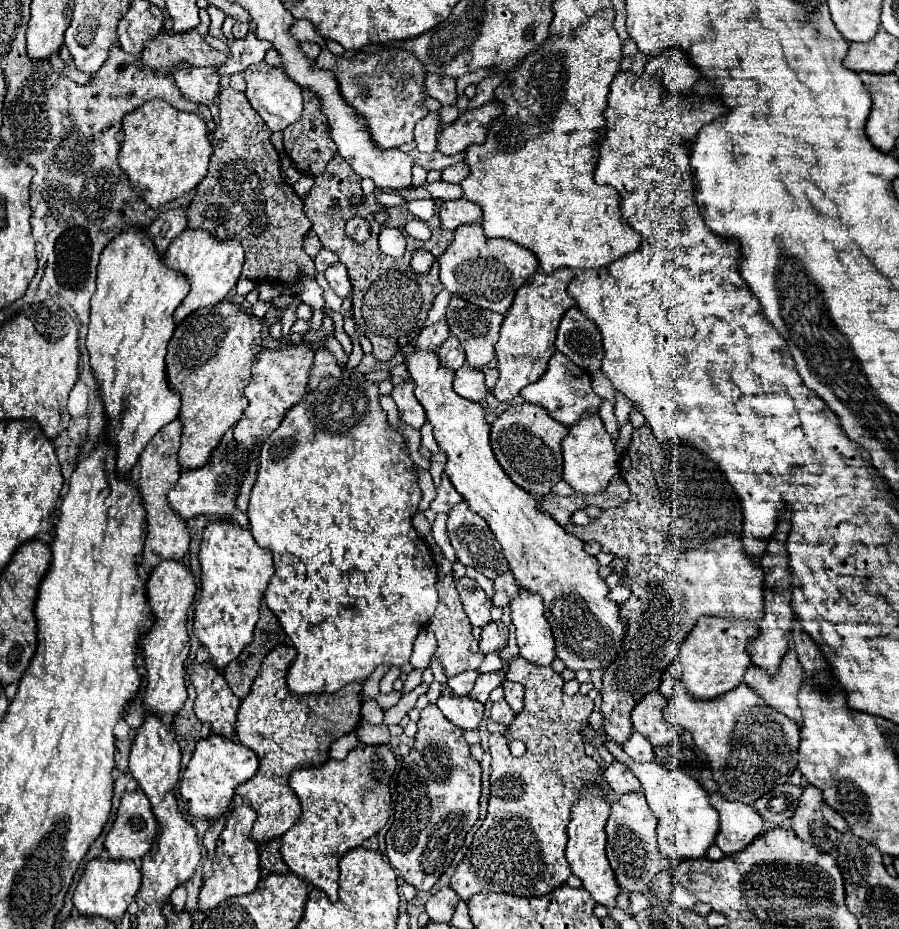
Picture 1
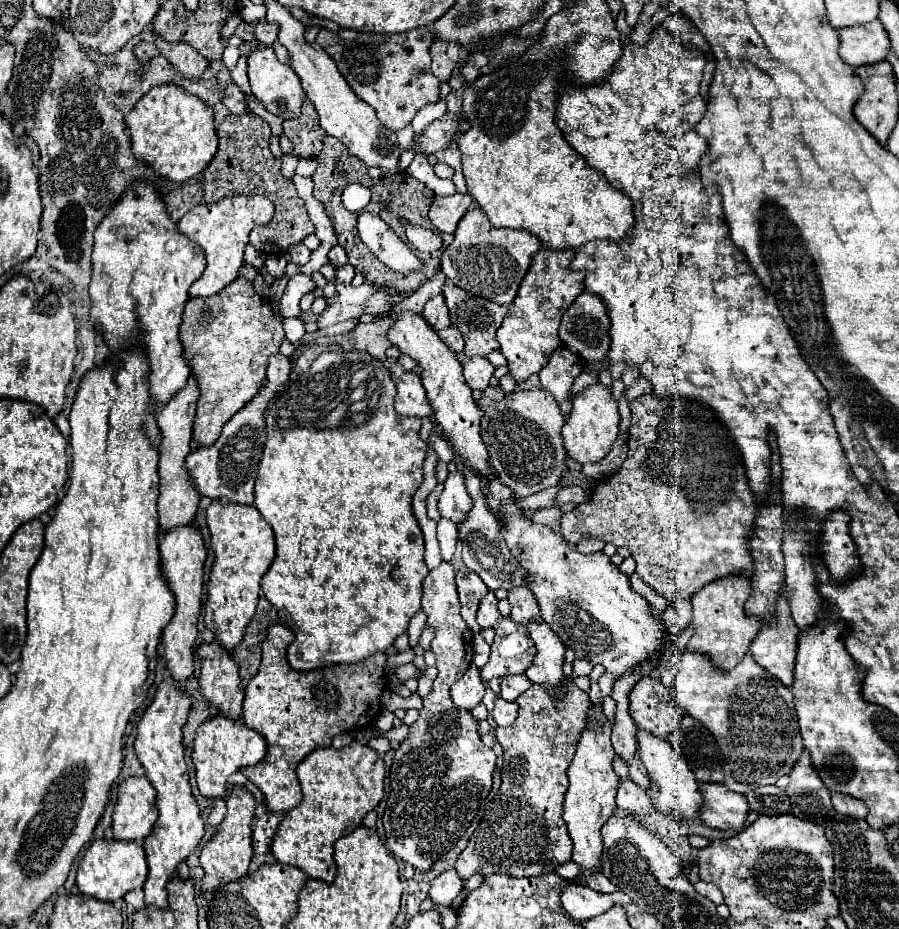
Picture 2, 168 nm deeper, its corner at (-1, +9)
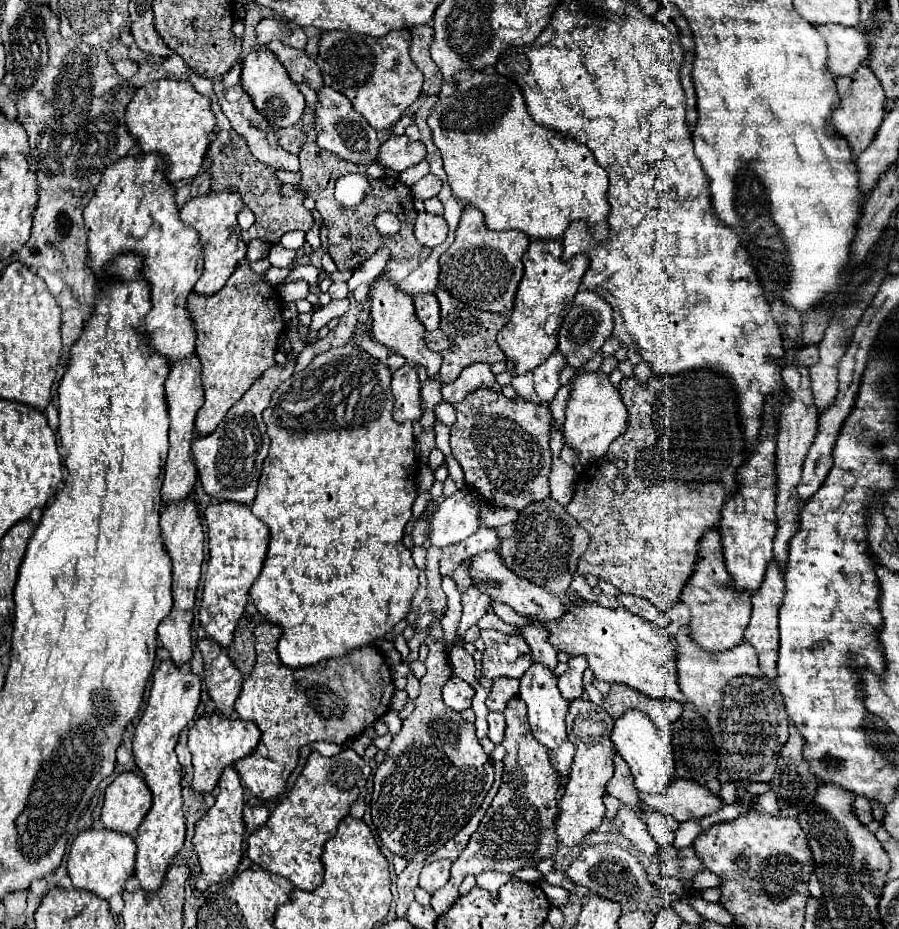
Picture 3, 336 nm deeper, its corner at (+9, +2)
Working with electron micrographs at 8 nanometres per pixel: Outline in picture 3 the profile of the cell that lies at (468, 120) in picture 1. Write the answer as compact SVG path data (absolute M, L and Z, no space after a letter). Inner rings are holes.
M406 134L402 136L390 136L382 146L378 154L378 162L386 168L394 168L398 172L422 162L426 158L426 146L418 140L412 142Z

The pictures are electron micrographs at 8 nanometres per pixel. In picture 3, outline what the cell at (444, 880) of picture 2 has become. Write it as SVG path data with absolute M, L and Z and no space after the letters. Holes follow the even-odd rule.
M446 858L428 864L420 874L420 888L424 888L428 894L434 894L442 886L446 886L446 882L450 880L450 864L452 862Z

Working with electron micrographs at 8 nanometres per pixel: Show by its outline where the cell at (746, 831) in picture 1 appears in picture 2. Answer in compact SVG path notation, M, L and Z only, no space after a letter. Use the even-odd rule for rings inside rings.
M702 783L700 785L702 793L702 807L700 807L700 819L712 827L712 829L730 829L730 827L742 827L746 817L748 817L748 801L744 795L734 793L726 789L722 783Z

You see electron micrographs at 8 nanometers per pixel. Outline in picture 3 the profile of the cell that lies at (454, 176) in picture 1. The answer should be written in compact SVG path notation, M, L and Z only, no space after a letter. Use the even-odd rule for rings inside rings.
M426 174L424 178L420 178L414 186L412 186L412 194L414 194L414 198L418 198L418 200L428 200L428 198L432 198L432 196L436 196L438 192L440 192L440 188L442 188L442 180L436 176L436 174Z

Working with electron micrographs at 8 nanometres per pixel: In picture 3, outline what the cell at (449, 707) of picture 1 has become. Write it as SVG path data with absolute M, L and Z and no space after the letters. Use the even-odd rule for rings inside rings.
M452 676L442 692L444 692L446 706L452 708L454 712L462 712L462 710L472 706L474 688L468 682L464 682L462 678L458 678L458 676Z

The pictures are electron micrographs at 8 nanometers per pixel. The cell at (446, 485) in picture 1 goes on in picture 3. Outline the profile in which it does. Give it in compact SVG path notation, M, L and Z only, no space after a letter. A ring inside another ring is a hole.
M458 490L450 498L446 498L430 516L430 542L434 546L448 546L466 540L474 532L482 528L478 502L466 490Z

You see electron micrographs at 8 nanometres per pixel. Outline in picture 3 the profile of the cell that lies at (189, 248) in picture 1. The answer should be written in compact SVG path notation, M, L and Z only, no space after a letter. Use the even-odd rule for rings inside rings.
M218 192L218 194L204 194L204 196L196 196L192 198L182 210L180 210L180 218L186 226L198 230L198 242L204 250L204 272L200 276L200 280L194 286L194 292L210 296L214 292L218 292L226 280L232 276L232 272L236 270L238 262L244 258L246 254L246 244L240 240L240 232L242 228L238 226L238 212L244 208L244 200L240 194L236 192Z

